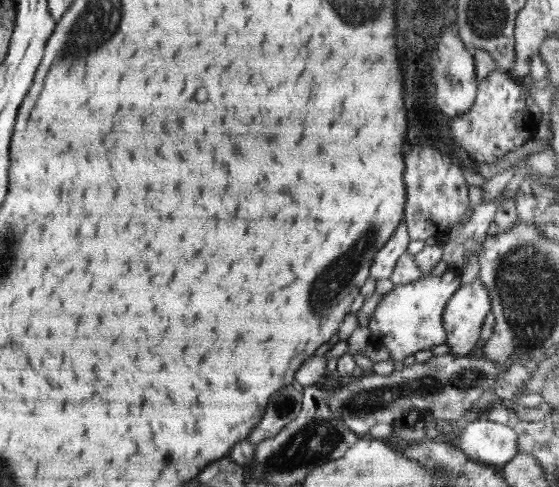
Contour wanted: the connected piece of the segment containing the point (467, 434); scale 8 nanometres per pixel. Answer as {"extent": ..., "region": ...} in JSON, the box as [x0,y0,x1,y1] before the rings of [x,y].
{"extent":[459,418,518,466],"region":[[[488,418],[467,423],[459,437],[465,456],[486,466],[504,466],[518,452],[516,431]]]}

